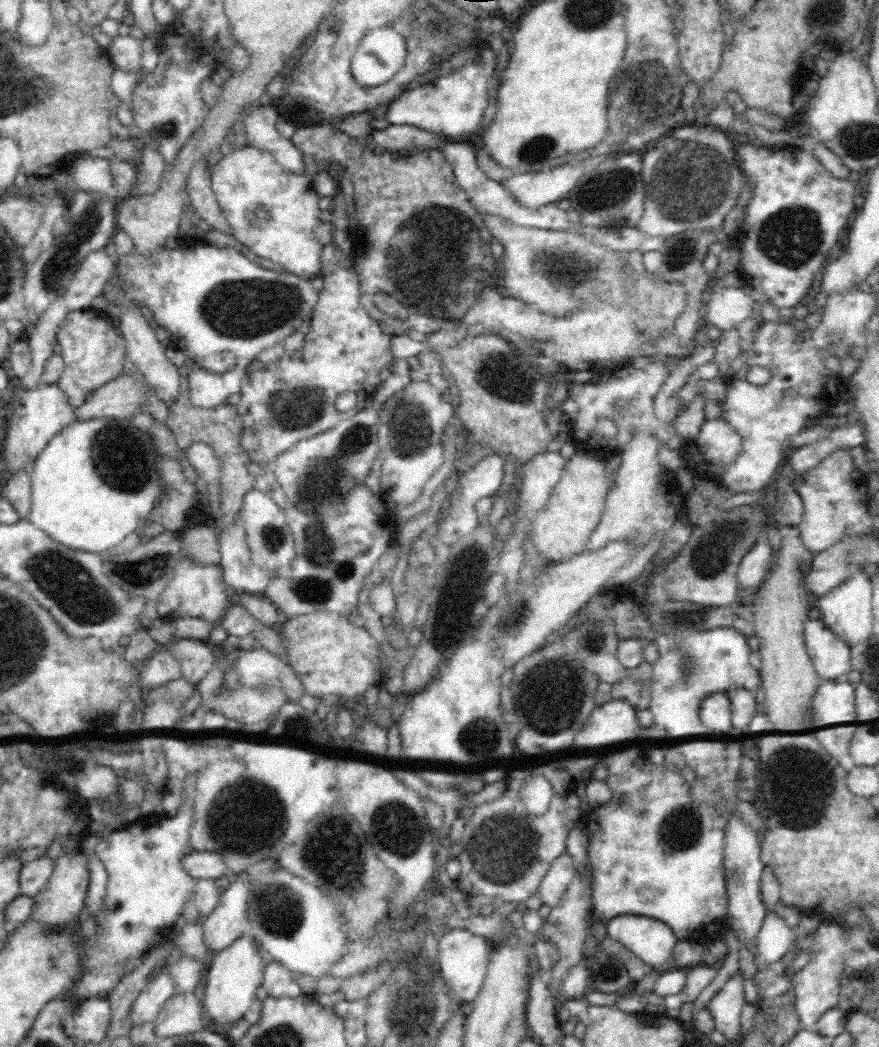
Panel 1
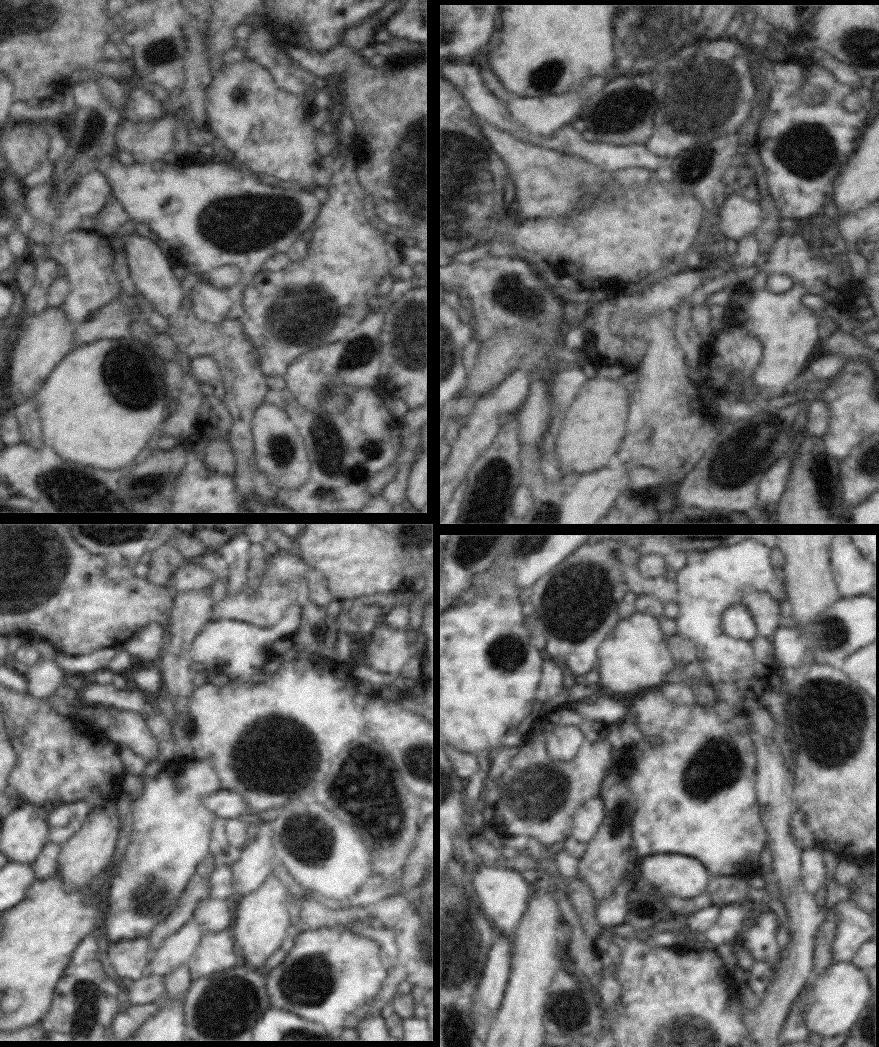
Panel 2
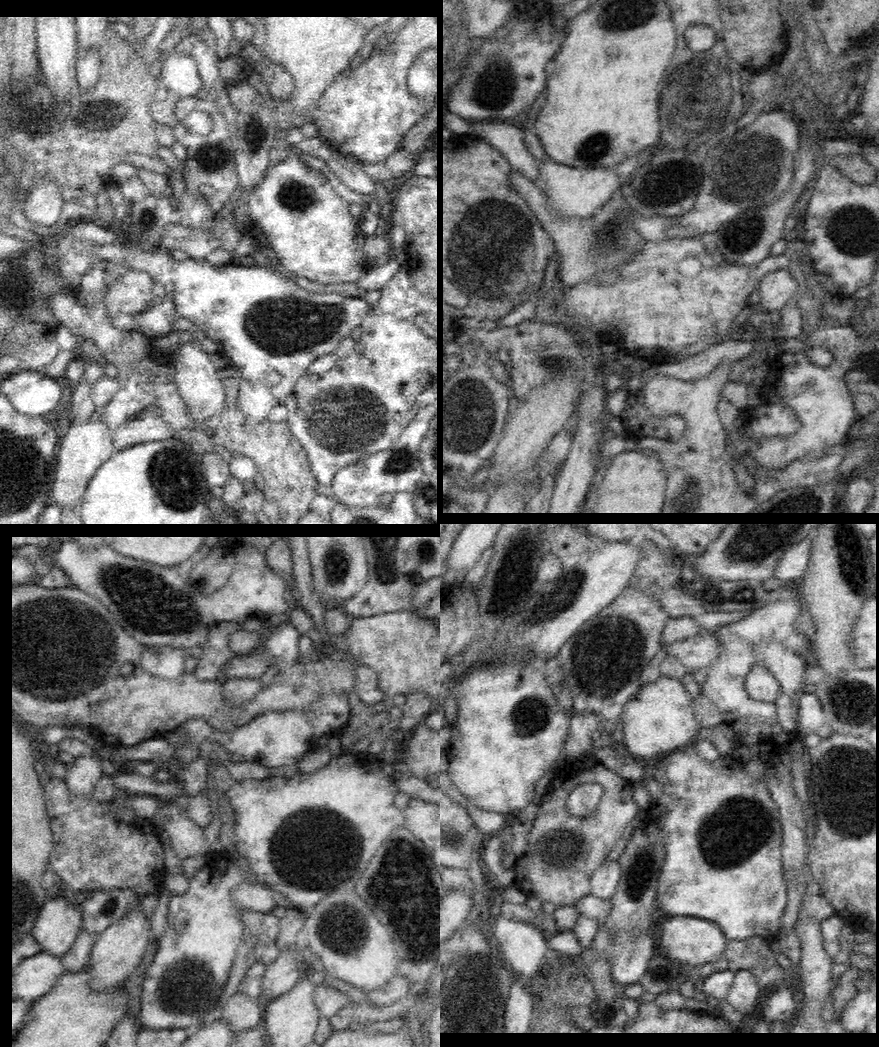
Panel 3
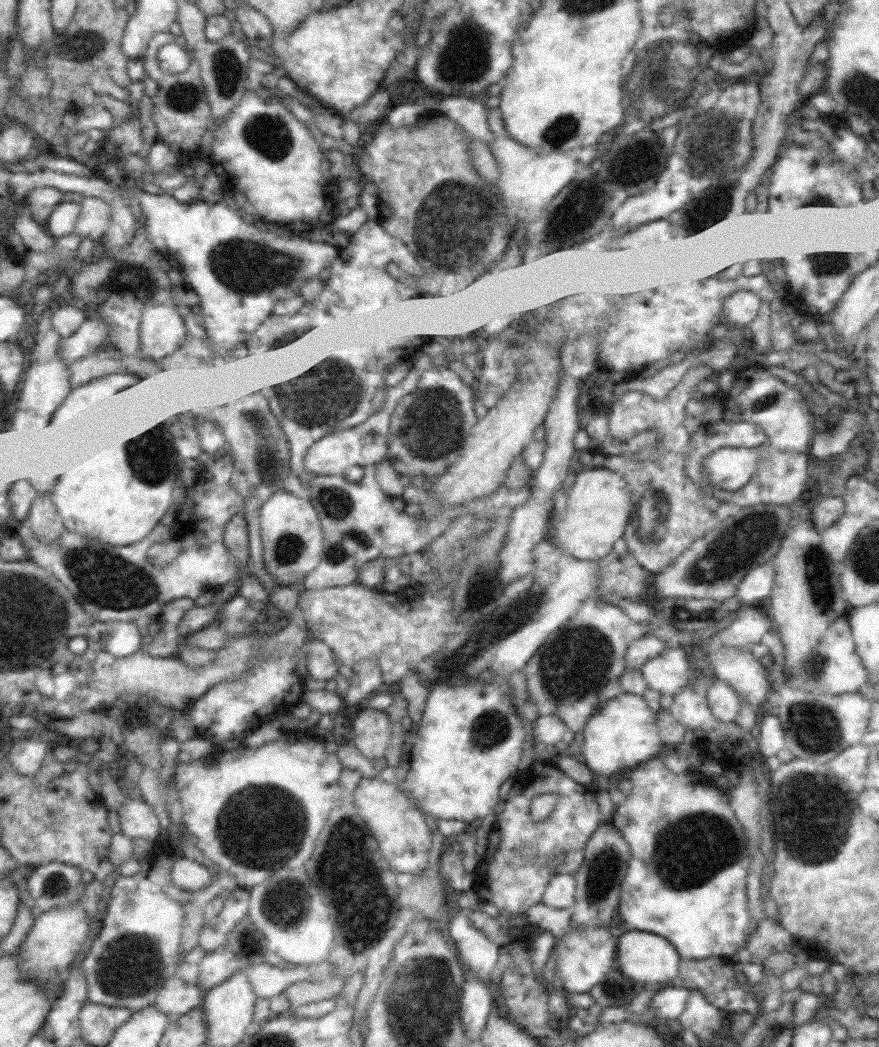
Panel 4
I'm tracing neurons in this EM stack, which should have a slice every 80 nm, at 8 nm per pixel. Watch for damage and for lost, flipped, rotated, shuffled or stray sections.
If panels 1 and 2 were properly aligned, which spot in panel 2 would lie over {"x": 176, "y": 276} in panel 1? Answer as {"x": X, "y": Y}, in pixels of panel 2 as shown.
{"x": 178, "y": 194}

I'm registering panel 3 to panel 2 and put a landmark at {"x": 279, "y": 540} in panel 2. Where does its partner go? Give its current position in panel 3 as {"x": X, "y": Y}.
{"x": 325, "y": 635}

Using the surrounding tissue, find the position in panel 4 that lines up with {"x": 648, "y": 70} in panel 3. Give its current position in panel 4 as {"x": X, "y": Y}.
{"x": 615, "y": 48}

